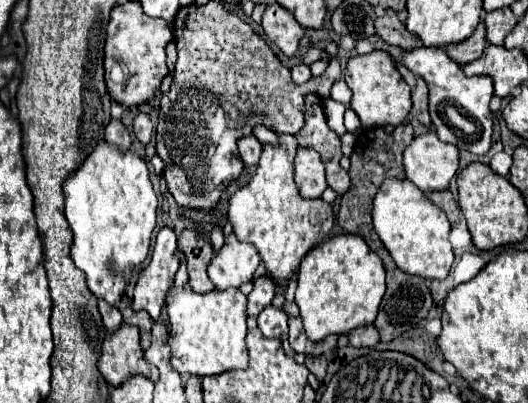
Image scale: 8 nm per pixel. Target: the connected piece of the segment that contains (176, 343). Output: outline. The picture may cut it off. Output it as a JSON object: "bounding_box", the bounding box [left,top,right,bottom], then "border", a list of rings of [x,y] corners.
{"bounding_box":[166,248,248,376],"border":[[[177,248],[180,258],[180,270],[176,272],[174,286],[166,296],[166,310],[170,316],[170,348],[172,348],[172,366],[182,376],[214,376],[234,368],[248,366],[246,350],[246,296],[238,288],[230,290],[212,290],[198,294],[188,286],[186,259]]]}

